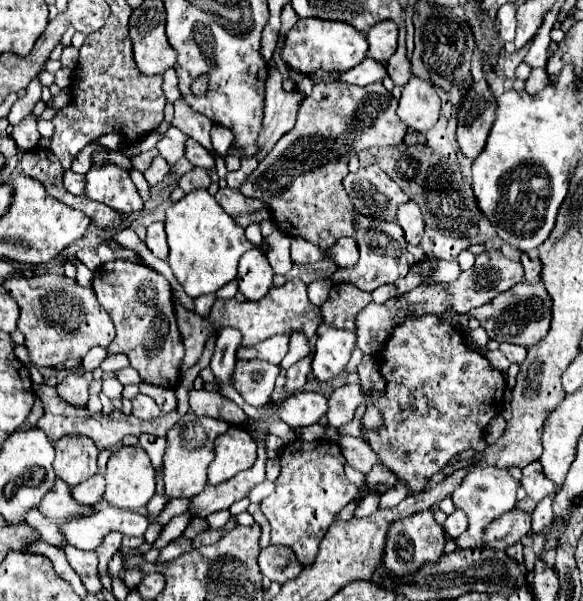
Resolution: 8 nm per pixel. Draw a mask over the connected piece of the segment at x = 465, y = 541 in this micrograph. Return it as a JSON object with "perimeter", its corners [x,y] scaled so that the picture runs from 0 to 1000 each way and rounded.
{"perimeter":[[[846,775],[804,779],[804,785],[794,795],[791,809],[774,825],[780,845],[791,845],[804,859],[801,885],[794,885],[787,895],[780,895],[780,902],[791,912],[822,912],[828,905],[825,889],[828,889],[832,875],[842,872],[846,865],[852,865],[856,859],[863,859],[866,852],[873,852],[883,842],[883,835],[887,835],[883,822],[887,822],[890,809],[894,805],[883,802],[870,782],[856,782],[856,779],[846,779]]]}

